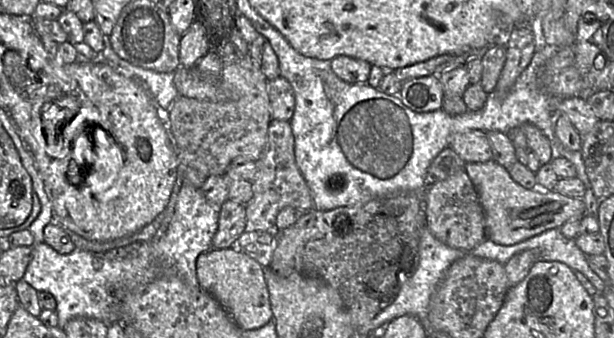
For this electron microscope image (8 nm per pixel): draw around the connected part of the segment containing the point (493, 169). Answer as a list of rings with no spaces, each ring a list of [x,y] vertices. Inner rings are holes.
[[[495,160],[466,162],[471,179],[485,214],[486,238],[500,245],[512,245],[546,230],[560,228],[572,217],[586,214],[583,199],[568,197],[555,190],[526,189],[513,180],[509,172]]]

